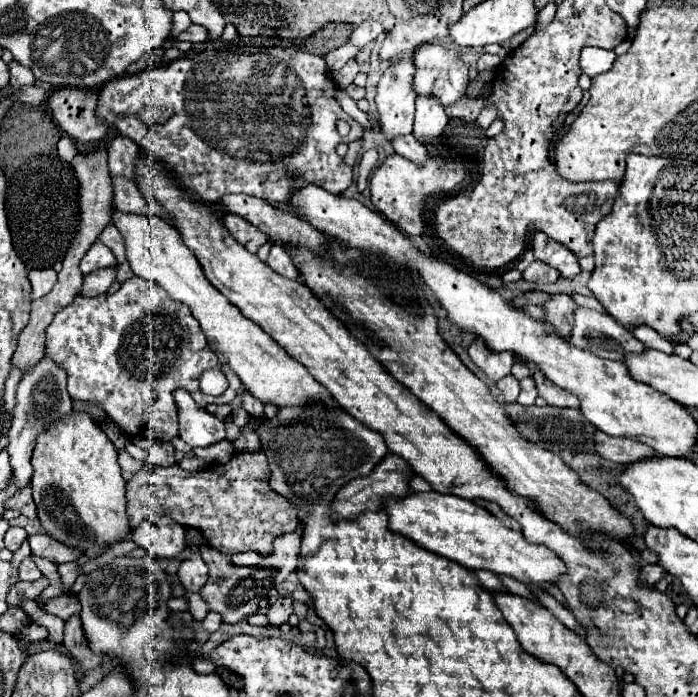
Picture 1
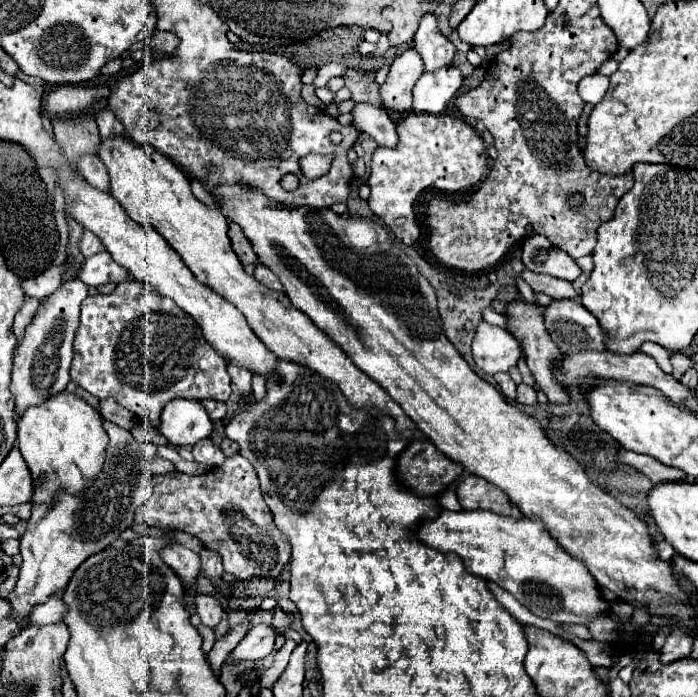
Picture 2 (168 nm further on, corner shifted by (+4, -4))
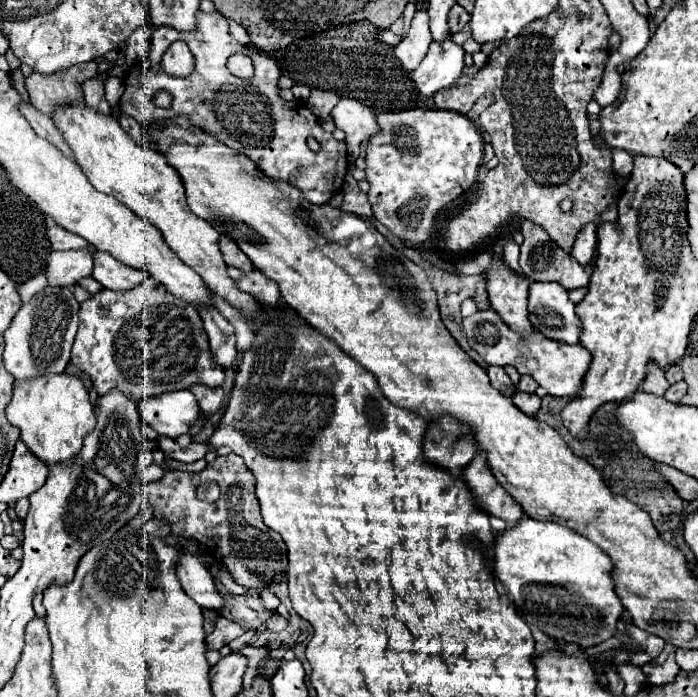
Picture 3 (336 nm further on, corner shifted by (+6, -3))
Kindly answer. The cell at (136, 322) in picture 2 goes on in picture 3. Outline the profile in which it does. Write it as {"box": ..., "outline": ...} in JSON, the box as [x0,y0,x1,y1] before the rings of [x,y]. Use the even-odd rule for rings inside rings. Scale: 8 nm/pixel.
{"box":[71,276,225,406],"outline":[[[151,276],[131,290],[101,290],[81,304],[71,364],[91,378],[99,396],[119,390],[137,406],[147,396],[187,390],[195,384],[219,388],[225,382],[223,368],[213,360],[199,312],[165,292]]]}

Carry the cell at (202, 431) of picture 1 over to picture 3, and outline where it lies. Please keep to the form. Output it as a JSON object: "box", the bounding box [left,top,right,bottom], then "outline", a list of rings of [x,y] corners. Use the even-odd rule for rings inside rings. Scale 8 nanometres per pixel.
{"box":[141,390,199,438],"outline":[[[191,390],[149,396],[141,402],[141,420],[161,436],[179,438],[189,434],[199,418],[199,404]]]}

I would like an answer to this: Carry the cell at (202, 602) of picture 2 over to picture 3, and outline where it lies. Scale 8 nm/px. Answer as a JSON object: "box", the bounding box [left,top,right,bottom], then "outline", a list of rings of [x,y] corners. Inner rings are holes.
{"box":[207,616,243,650],"outline":[[[217,616],[217,620],[213,622],[213,632],[207,636],[207,648],[219,650],[221,646],[229,644],[231,640],[239,638],[243,634],[243,626],[233,624],[233,620],[227,620],[223,616]]]}

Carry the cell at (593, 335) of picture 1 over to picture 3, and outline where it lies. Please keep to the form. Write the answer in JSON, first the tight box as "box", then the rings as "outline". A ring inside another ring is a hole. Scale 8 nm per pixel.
{"box":[529,282,581,344],"outline":[[[533,282],[529,290],[529,320],[537,332],[543,336],[565,342],[565,344],[579,344],[581,332],[581,318],[575,314],[575,304],[569,300],[567,290],[553,284],[553,282]]]}

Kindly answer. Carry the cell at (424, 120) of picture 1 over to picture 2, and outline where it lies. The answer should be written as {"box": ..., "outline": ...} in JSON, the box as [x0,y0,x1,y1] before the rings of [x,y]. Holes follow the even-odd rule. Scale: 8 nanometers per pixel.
{"box":[413,65,463,115],"outline":[[[455,65],[437,71],[425,71],[413,87],[413,111],[439,115],[457,95],[463,83],[463,73]]]}

